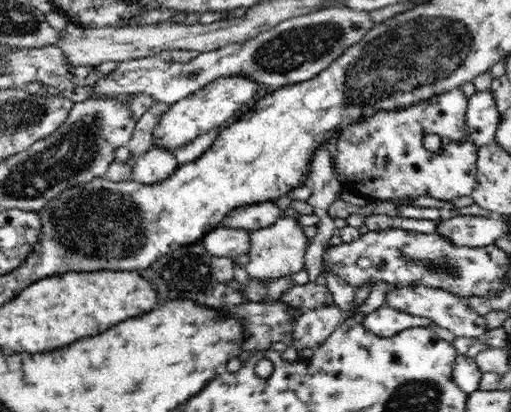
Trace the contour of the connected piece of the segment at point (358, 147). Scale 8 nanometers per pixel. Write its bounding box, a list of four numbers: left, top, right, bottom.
[332,87,477,202]

